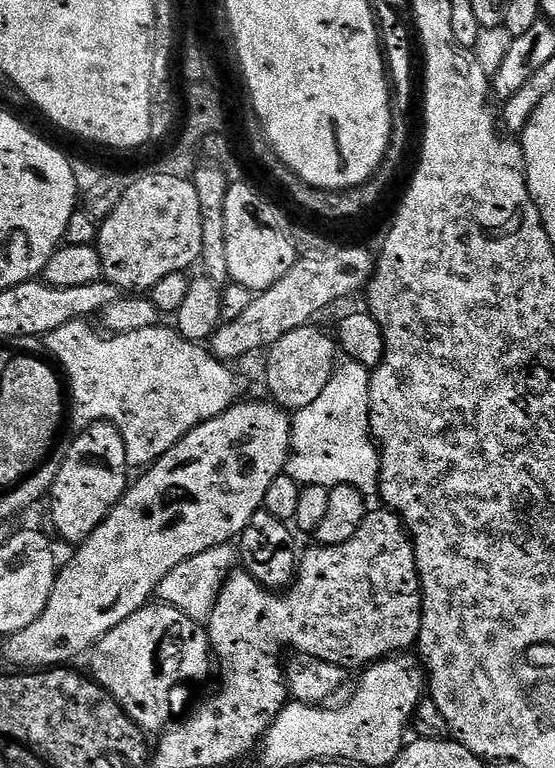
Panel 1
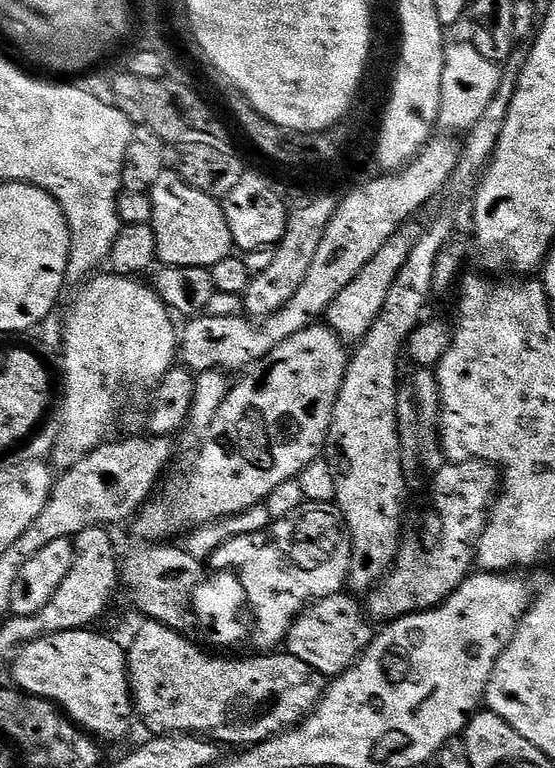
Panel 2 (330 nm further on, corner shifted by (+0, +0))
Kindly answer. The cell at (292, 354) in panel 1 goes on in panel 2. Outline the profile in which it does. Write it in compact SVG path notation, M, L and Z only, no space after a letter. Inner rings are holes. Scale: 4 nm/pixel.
M404 235L391 236L388 244L382 246L382 250L374 254L374 258L370 258L370 262L354 278L354 282L350 282L350 286L346 286L346 290L342 290L342 294L338 294L334 302L330 302L326 313L327 327L331 328L332 333L344 341L345 345L352 346L363 340L364 335L374 326L382 306L386 306L386 294L390 294L390 286L394 286L398 270L406 266L406 258L410 258L414 243L413 237Z

